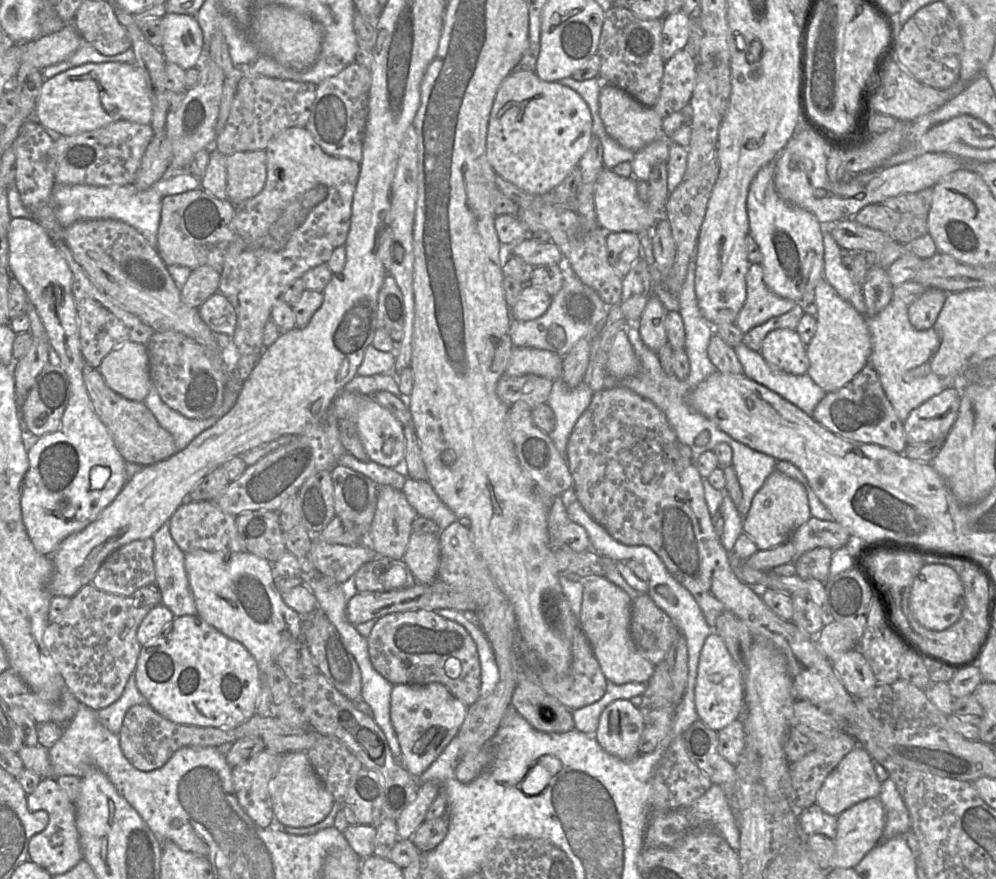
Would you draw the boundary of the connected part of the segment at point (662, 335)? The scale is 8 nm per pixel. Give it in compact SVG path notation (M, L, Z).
M652 295L638 321L641 340L654 352L667 343L664 321L668 312L658 296Z

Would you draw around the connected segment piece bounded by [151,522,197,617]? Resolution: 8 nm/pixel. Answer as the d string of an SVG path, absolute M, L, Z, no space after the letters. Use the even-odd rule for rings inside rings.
M168 522L151 537L154 542L155 583L161 591L161 604L175 617L197 615L197 608L185 570L185 552L173 540Z

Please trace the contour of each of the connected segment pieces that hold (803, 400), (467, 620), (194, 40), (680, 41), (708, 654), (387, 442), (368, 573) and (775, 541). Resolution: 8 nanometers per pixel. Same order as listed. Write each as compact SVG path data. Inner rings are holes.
M743 342L735 352L749 379L767 387L808 415L812 415L826 392L807 374L794 375L770 365L759 352L749 349Z
M439 608L434 612L462 625L475 641L481 667L480 697L487 697L494 691L499 682L499 670L493 650L482 629L470 614L465 614L462 611Z
M166 13L161 20L163 23L163 42L159 49L166 62L177 64L184 70L197 67L203 50L203 32L195 16Z
M682 10L662 19L661 58L668 61L688 43L692 18Z
M712 632L700 653L695 683L695 711L698 719L710 729L720 731L743 714L744 681L740 669L729 653L723 639Z
M341 390L332 401L330 410L338 421L348 418L355 422L359 439L369 460L388 468L403 466L405 456L404 425L397 420L388 409L378 403L373 398L373 395L364 395Z
M378 556L362 565L352 577L357 592L387 592L415 584L415 579L402 559Z
M774 469L753 498L751 507L743 518L742 528L758 550L767 550L788 541L792 533L810 517L808 495L804 486Z

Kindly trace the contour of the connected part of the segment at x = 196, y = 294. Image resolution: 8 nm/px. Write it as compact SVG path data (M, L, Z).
M203 265L192 269L181 289L181 300L188 306L197 308L218 291L220 273L211 266Z

